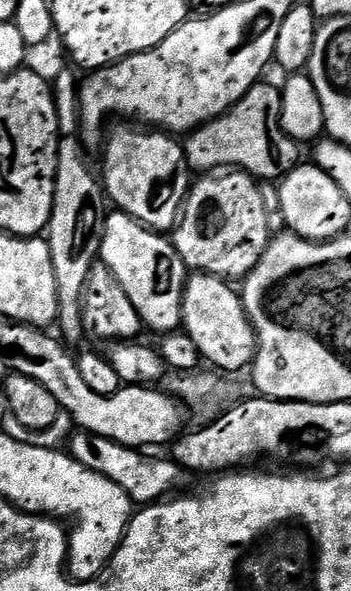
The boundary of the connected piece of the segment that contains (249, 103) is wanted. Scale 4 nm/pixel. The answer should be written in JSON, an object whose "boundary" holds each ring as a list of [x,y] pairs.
{"boundary":[[[261,80],[227,114],[206,122],[198,130],[192,130],[183,142],[183,151],[187,157],[187,169],[199,176],[207,176],[224,168],[249,174],[256,180],[263,178],[282,179],[283,175],[300,165],[300,143],[294,142],[281,128],[282,89],[278,85],[270,86],[267,80]]]}

